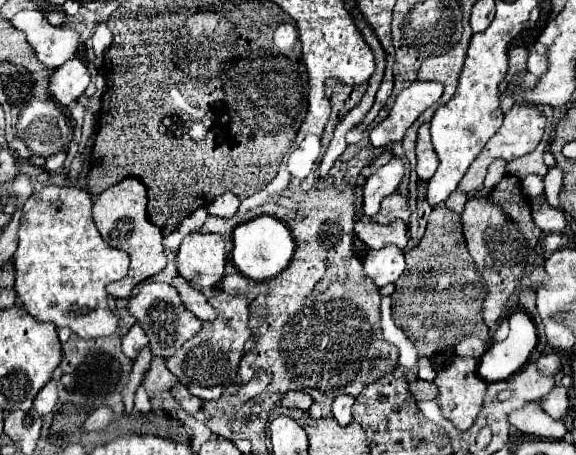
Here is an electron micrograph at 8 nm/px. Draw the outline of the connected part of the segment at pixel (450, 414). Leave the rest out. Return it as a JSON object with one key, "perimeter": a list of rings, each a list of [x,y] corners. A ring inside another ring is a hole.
{"perimeter":[[[455,357],[455,361],[443,369],[435,381],[433,381],[439,389],[439,395],[437,395],[437,403],[441,407],[441,415],[451,421],[459,431],[467,431],[481,407],[483,407],[483,397],[485,397],[485,391],[487,391],[487,383],[477,375],[477,359],[471,359],[471,357]]]}

